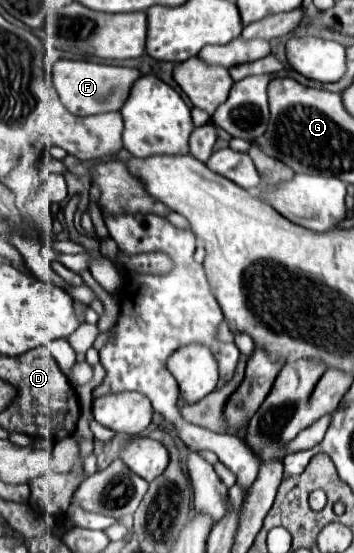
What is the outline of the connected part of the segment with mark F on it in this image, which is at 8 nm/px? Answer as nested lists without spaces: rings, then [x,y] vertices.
[[[57,60],[53,68],[53,86],[67,110],[75,116],[89,116],[89,114],[101,114],[101,112],[113,112],[121,110],[125,100],[129,98],[131,86],[139,78],[137,68],[127,66],[113,66],[113,64],[99,64],[89,60]]]

